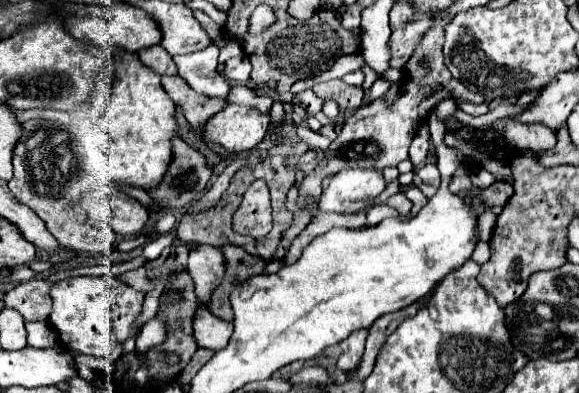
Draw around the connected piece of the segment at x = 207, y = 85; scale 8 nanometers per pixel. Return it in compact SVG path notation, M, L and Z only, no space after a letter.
M210 44L208 48L186 54L186 56L174 56L174 62L178 66L180 78L184 78L190 88L194 88L200 94L208 94L212 98L228 98L228 82L218 72L218 54L220 50Z

